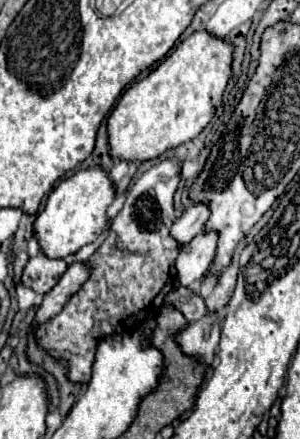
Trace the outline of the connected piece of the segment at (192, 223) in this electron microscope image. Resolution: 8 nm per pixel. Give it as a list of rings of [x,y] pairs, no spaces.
[[[207,202],[191,204],[191,208],[187,208],[183,212],[183,216],[173,224],[171,236],[175,236],[175,240],[179,244],[187,244],[189,240],[193,240],[193,236],[203,232],[209,214],[211,214],[211,210],[209,210]]]

